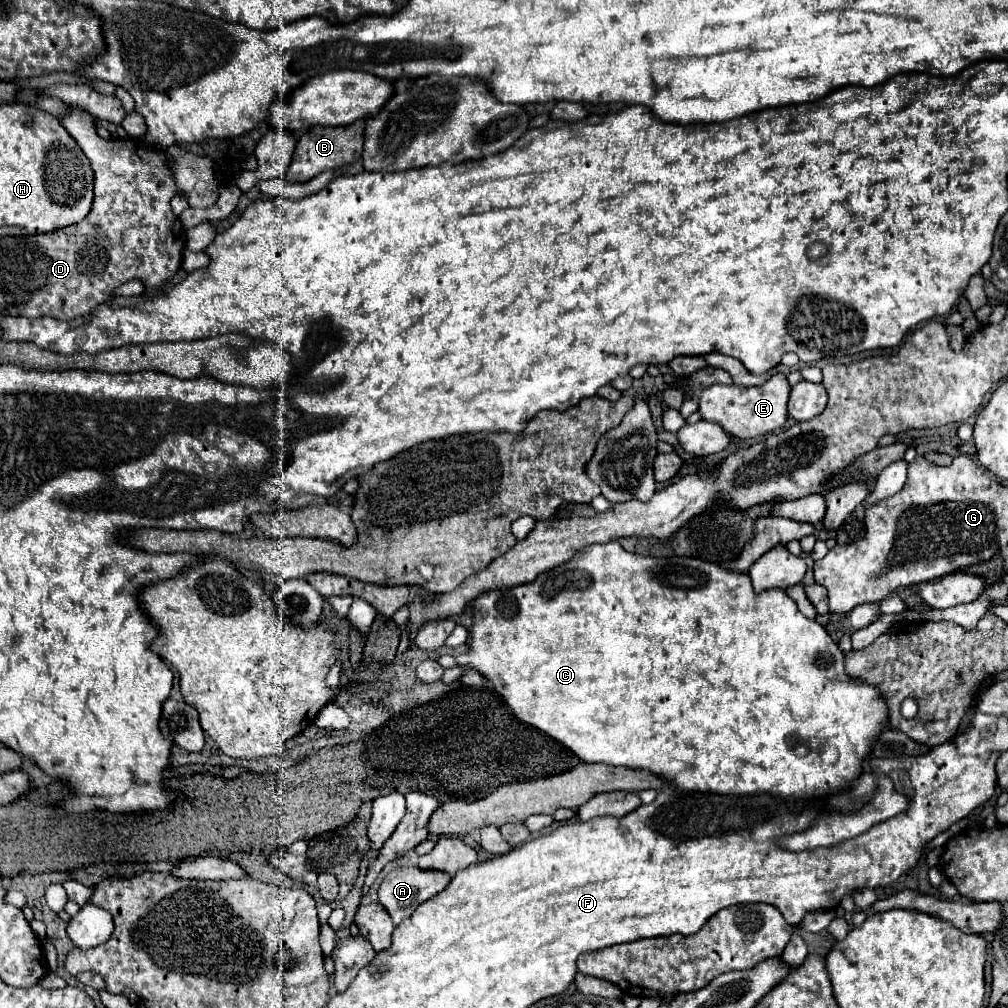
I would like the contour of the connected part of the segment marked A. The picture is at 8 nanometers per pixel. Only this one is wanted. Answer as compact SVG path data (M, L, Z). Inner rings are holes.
M399 867L379 885L379 903L389 911L395 925L407 919L423 901L449 885L451 877L441 871L419 867Z

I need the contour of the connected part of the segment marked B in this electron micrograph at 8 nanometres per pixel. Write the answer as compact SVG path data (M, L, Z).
M355 121L347 127L311 127L297 143L293 163L285 173L285 179L291 183L305 183L327 169L335 169L361 159L361 141L363 141L365 121Z

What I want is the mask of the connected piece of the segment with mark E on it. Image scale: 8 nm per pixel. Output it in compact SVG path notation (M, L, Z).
M775 373L769 381L759 387L741 387L741 385L711 385L699 395L699 415L703 421L719 423L725 433L739 439L751 439L757 435L771 433L787 421L787 399L791 385L783 373Z

